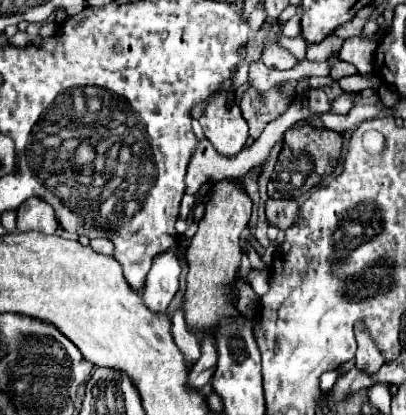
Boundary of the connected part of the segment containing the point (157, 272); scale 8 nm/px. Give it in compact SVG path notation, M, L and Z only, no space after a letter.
M168 250L154 258L154 264L146 278L146 288L142 298L146 308L154 314L164 314L174 294L178 292L178 276L180 276L180 260L174 250Z

